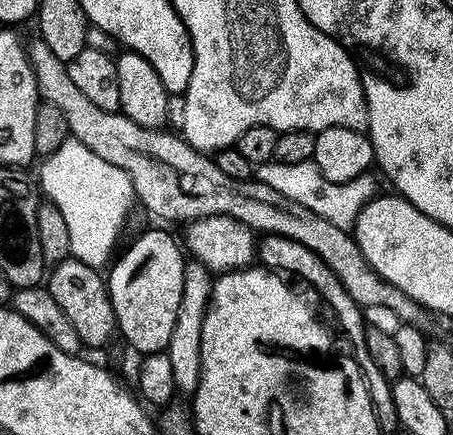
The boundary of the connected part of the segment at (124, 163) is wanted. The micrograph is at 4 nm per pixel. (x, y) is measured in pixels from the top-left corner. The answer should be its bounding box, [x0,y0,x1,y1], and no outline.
[27,41,435,328]

